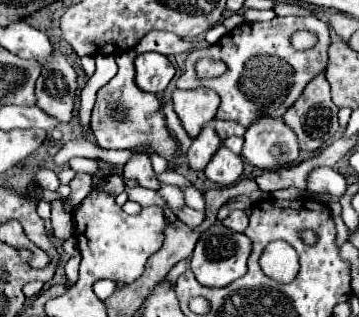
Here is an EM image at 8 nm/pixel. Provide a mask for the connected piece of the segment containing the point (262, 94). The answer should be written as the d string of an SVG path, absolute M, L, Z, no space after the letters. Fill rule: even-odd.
M286 16L286 18L272 18L270 22L246 22L240 28L234 28L232 34L222 36L222 40L206 50L194 50L188 54L184 62L184 74L178 78L178 88L192 90L196 86L206 86L214 90L222 104L218 108L216 118L220 120L234 120L248 128L256 118L272 116L282 118L284 112L300 98L300 92L304 92L306 84L316 76L322 74L328 66L328 46L330 46L330 32L328 24L318 20L316 16L298 18L298 16ZM296 30L312 30L318 36L318 44L312 50L296 52L290 44L290 36ZM200 58L212 58L222 60L228 66L228 72L218 78L198 80L194 72L194 64Z

